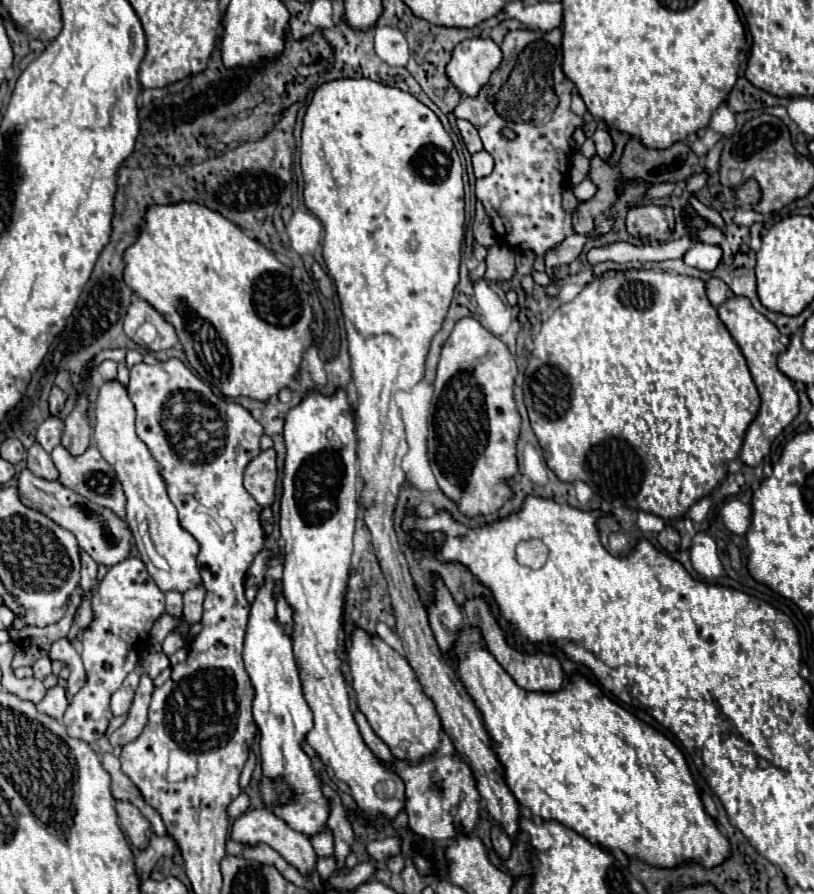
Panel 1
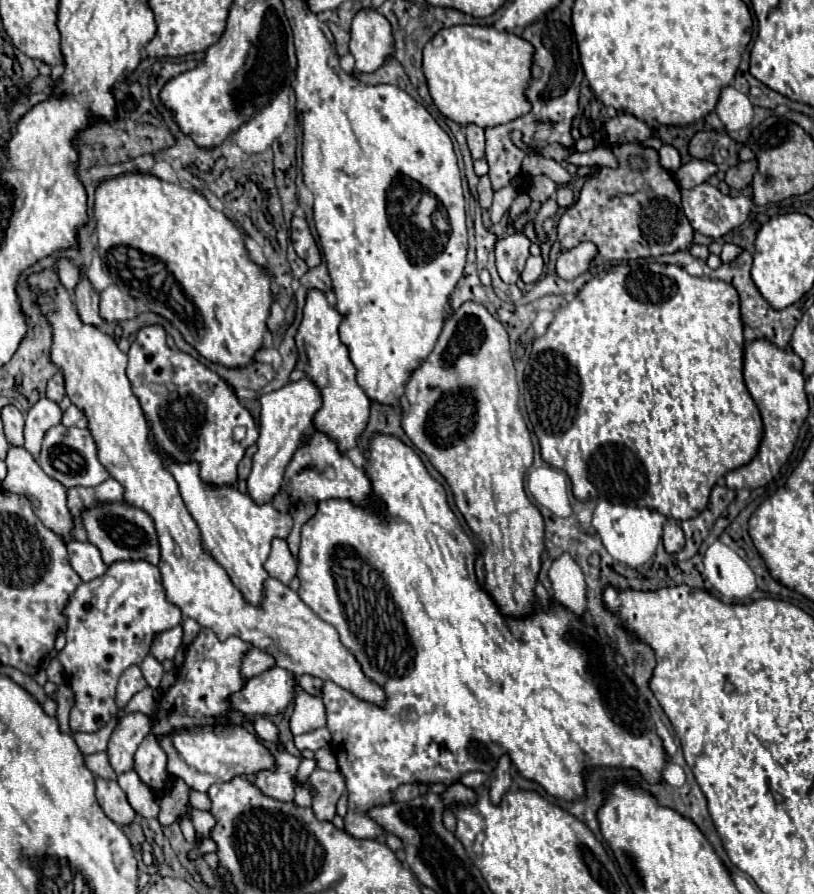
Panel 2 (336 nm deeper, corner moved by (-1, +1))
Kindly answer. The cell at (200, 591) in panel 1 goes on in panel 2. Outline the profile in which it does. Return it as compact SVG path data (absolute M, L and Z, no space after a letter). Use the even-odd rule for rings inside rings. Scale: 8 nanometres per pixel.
M175 626L175 628L169 628L161 634L155 636L153 644L151 644L151 654L161 662L165 658L173 658L177 648L181 646L181 636L183 636L183 626Z

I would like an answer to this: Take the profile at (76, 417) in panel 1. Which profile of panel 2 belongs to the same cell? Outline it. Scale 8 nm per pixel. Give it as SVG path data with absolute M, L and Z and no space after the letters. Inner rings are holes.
M83 280L75 292L77 292L75 306L81 322L95 328L103 326L105 320L99 316L99 292L89 284L89 280Z

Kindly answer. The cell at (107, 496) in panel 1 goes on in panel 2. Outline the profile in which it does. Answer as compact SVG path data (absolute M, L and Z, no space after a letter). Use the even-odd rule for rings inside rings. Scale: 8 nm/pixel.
M63 424L53 426L43 440L43 450L39 456L39 466L47 476L53 480L61 482L65 488L75 488L75 486L85 486L85 488L95 488L109 480L109 472L103 468L103 464L97 458L97 446L93 442L93 436L89 430L81 428L67 428Z

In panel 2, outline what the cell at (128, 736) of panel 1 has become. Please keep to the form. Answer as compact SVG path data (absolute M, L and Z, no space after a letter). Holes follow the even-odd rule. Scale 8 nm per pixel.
M129 712L119 720L109 738L109 748L107 748L109 762L117 774L133 768L133 754L137 746L143 742L143 738L149 734L149 730L151 722L141 712Z

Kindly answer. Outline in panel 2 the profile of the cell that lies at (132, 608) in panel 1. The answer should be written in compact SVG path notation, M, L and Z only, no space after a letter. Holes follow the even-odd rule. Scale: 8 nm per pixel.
M129 560L115 562L107 568L105 576L95 578L91 582L83 582L65 606L67 624L67 646L57 654L57 660L65 668L65 680L73 688L75 706L71 708L69 726L71 732L97 732L101 726L109 722L113 714L117 714L115 706L115 686L119 676L135 664L141 664L149 654L153 638L183 622L183 614L175 604L171 604L165 596L165 588L161 584L159 568L147 564L145 560ZM105 578L115 578L119 588L107 602L105 610L97 608L97 588L101 588Z

